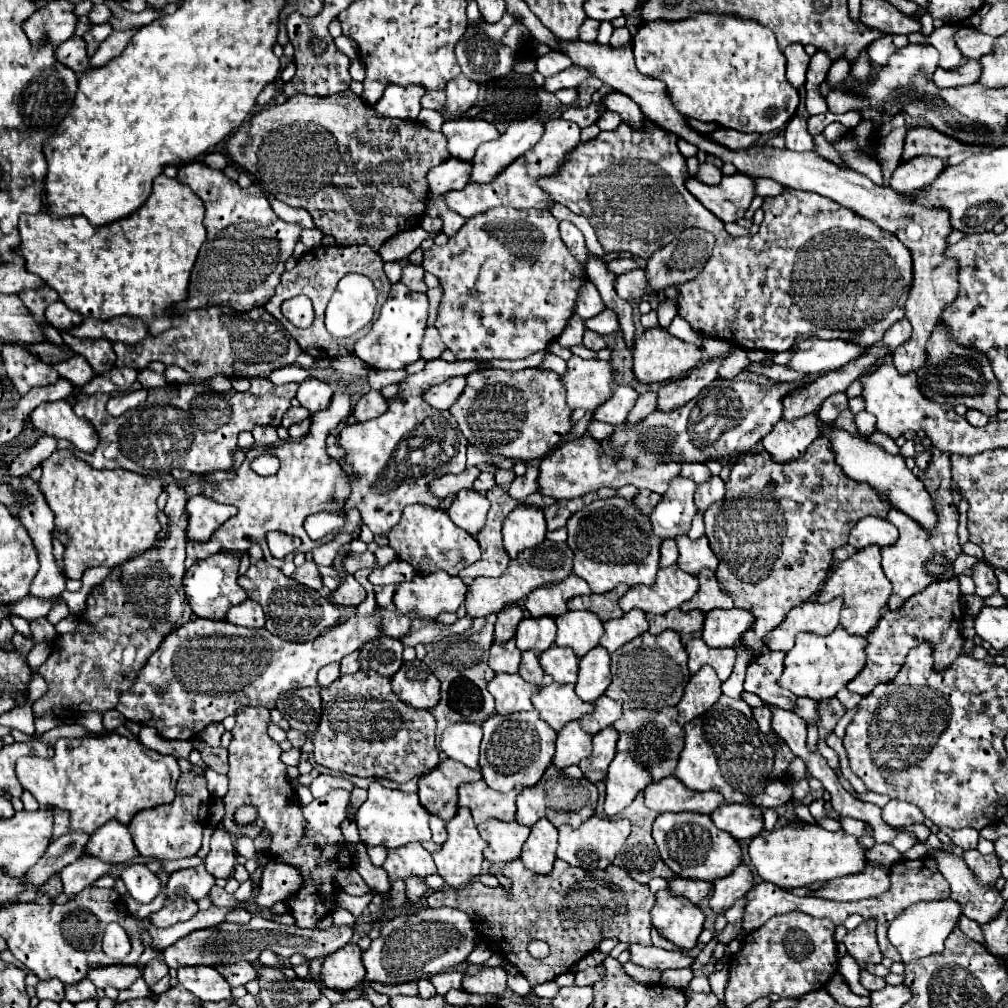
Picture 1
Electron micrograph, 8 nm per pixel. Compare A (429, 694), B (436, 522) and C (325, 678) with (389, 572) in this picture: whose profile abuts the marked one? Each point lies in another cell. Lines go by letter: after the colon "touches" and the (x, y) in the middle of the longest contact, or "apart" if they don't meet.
A: apart
B: touches (408, 562)
C: apart

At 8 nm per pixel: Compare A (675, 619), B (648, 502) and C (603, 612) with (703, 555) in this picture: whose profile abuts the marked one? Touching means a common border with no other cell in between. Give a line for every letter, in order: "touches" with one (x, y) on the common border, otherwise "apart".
A: apart
B: apart
C: apart

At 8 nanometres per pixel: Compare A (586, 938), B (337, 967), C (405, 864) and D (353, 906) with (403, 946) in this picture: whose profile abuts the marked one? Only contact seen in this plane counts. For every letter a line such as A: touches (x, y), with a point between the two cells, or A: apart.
A: touches (460, 910)
B: touches (364, 968)
C: apart
D: apart

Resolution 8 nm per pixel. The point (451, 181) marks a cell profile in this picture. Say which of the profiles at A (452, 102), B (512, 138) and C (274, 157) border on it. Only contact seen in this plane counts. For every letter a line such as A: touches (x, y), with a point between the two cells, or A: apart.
A: apart
B: touches (469, 172)
C: touches (428, 171)

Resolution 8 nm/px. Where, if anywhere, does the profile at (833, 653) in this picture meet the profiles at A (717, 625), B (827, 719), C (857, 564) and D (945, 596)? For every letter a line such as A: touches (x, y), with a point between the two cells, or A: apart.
A: apart
B: touches (827, 699)
C: touches (849, 632)
D: touches (865, 662)

